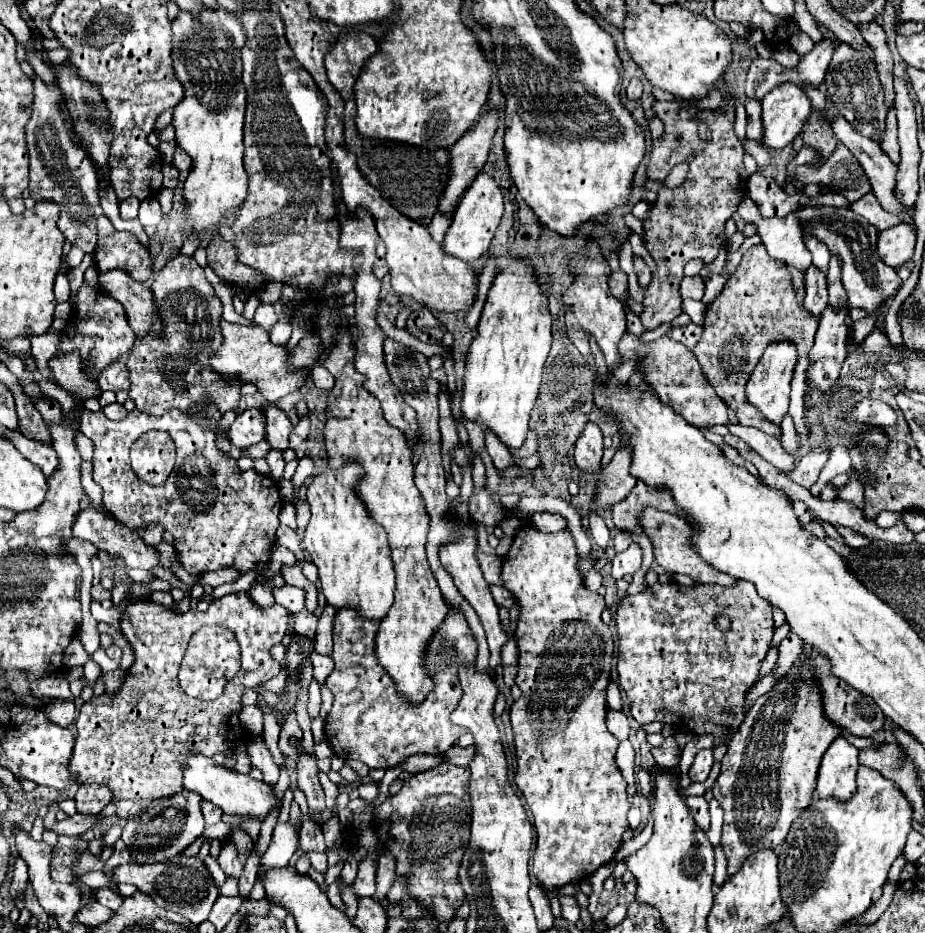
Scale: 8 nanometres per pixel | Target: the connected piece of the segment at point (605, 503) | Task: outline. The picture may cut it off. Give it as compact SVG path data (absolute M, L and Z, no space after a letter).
M624 445L624 449L618 447L612 461L606 467L602 467L598 489L600 509L612 509L612 505L622 501L636 485L636 477L628 473L628 465L632 465L632 449Z

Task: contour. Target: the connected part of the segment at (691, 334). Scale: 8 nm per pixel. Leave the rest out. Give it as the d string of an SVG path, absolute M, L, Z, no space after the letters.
M694 323L670 329L670 337L674 337L680 343L684 343L688 349L692 349L696 345L696 341L700 339L700 335L702 335L702 327L694 325Z

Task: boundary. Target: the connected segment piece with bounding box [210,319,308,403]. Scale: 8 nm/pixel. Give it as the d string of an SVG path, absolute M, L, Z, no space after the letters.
M222 319L220 327L222 327L224 343L210 361L216 371L238 377L244 383L248 383L248 381L256 383L258 391L270 403L276 403L284 395L300 391L306 385L308 369L290 365L292 351L288 347L288 343L284 343L284 345L272 343L270 333L264 327L258 327L258 325L232 325L232 323L226 323Z

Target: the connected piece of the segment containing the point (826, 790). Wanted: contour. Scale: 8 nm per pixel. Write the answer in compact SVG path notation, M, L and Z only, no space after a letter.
M838 737L822 757L822 765L818 771L816 793L818 797L836 797L850 799L856 793L856 771L860 751L848 743L846 737Z

